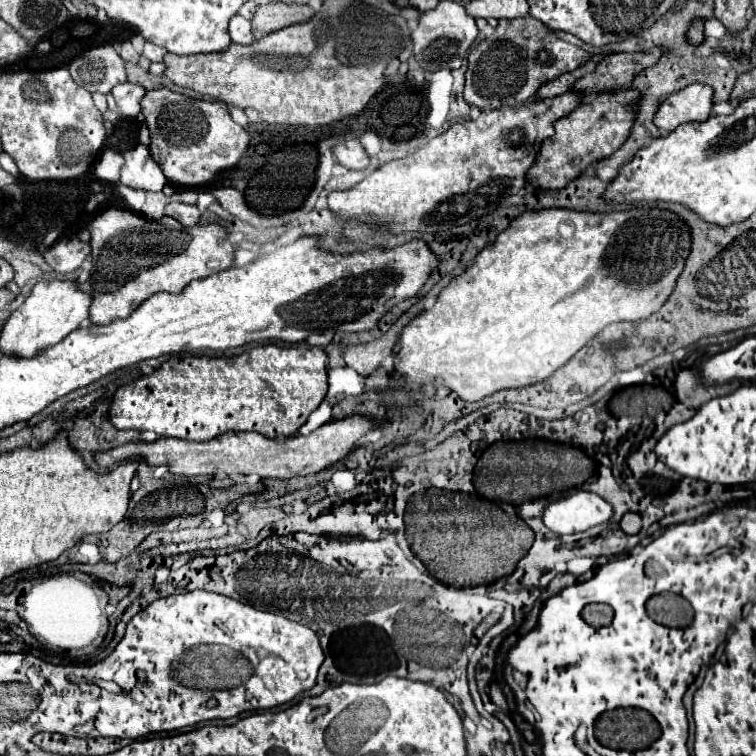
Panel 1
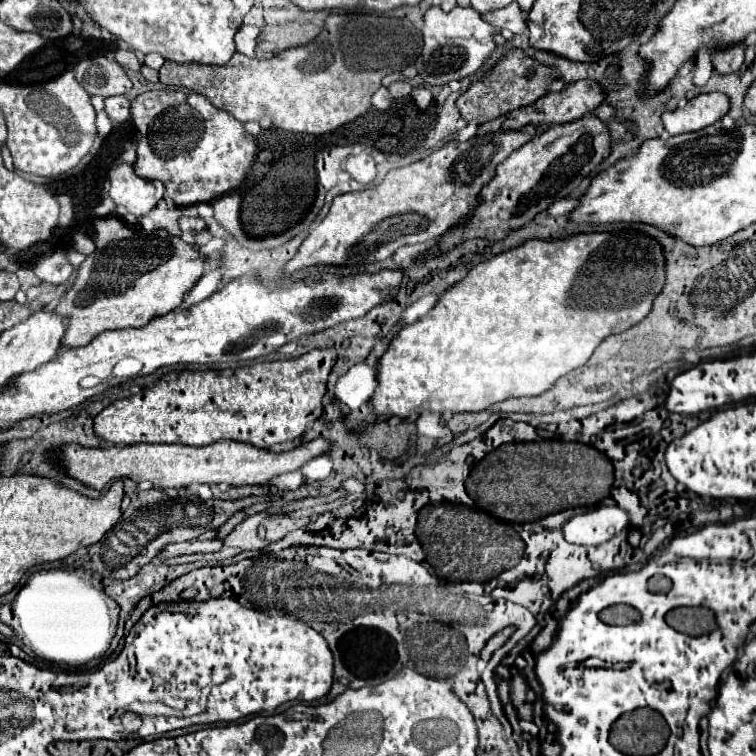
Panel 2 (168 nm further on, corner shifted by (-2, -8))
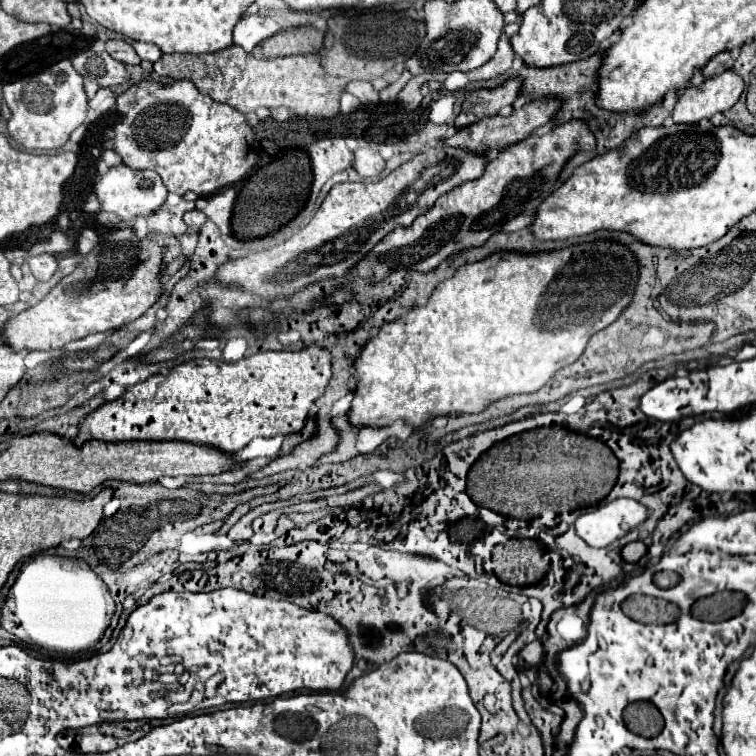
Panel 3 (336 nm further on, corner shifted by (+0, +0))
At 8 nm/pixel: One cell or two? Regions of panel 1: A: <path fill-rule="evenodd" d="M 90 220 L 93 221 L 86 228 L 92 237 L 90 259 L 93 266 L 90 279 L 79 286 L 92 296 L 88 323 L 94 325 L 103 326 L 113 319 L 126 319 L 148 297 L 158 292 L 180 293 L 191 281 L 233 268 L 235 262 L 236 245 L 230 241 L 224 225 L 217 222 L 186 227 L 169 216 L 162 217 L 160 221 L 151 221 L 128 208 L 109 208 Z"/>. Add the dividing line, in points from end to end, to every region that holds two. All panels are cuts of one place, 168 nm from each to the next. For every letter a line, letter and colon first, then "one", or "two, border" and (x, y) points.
A: one

